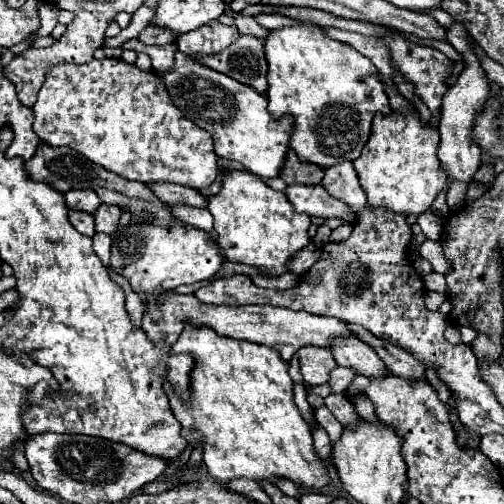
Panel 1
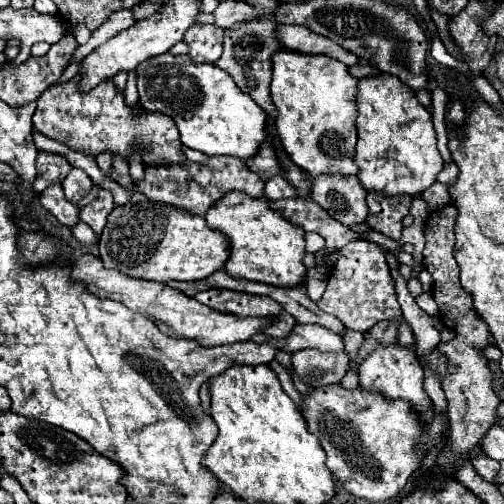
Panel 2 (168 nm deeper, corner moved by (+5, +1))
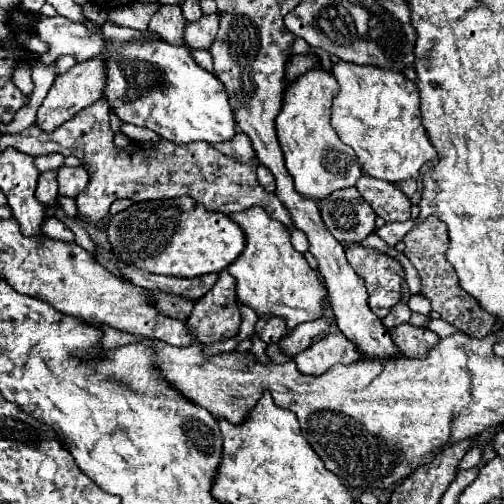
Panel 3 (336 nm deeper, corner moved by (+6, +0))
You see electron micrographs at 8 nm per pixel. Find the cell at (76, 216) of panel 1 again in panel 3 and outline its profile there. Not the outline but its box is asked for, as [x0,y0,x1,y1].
[36,170,58,206]

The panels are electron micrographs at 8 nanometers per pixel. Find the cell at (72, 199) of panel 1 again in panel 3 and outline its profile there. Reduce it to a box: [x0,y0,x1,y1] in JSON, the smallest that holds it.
[58,166,88,198]

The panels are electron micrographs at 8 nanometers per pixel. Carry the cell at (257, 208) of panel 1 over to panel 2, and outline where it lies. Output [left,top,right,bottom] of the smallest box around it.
[205,191,305,285]

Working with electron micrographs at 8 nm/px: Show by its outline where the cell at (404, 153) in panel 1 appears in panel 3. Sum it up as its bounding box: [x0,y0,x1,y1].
[330,60,438,182]

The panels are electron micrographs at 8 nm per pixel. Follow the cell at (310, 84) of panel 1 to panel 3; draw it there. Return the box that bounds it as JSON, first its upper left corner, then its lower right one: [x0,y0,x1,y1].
[276,70,362,200]

